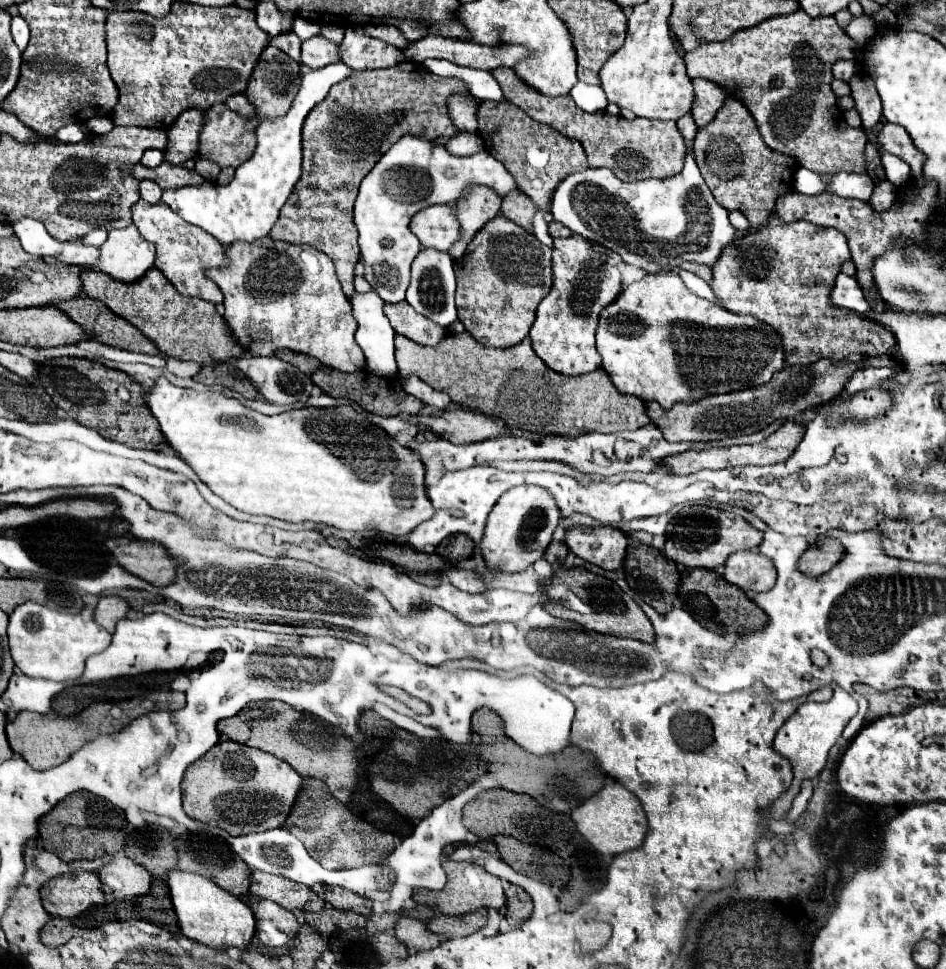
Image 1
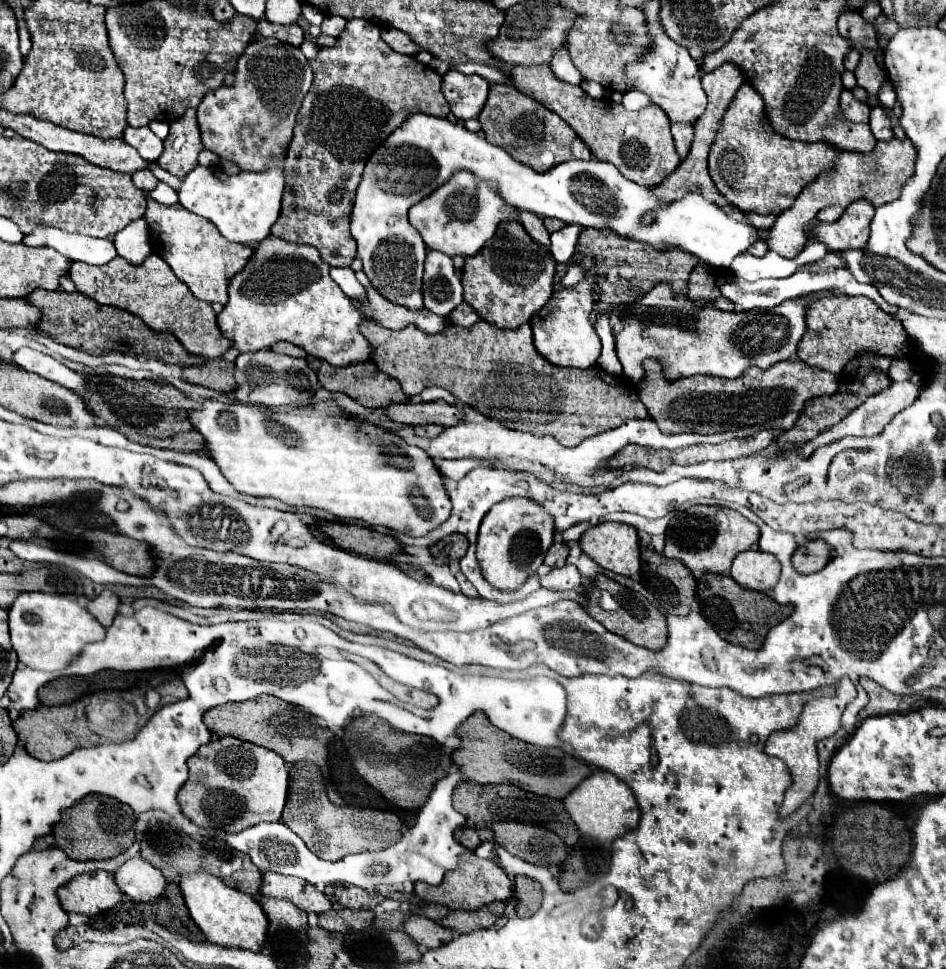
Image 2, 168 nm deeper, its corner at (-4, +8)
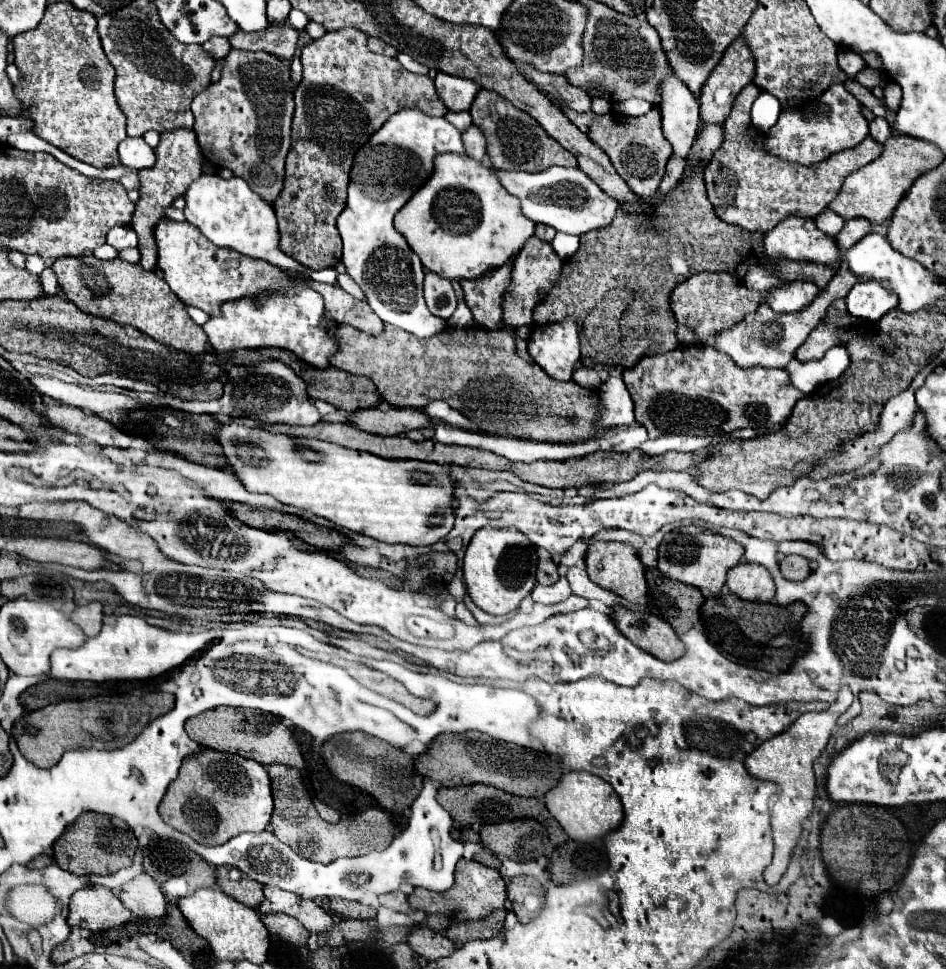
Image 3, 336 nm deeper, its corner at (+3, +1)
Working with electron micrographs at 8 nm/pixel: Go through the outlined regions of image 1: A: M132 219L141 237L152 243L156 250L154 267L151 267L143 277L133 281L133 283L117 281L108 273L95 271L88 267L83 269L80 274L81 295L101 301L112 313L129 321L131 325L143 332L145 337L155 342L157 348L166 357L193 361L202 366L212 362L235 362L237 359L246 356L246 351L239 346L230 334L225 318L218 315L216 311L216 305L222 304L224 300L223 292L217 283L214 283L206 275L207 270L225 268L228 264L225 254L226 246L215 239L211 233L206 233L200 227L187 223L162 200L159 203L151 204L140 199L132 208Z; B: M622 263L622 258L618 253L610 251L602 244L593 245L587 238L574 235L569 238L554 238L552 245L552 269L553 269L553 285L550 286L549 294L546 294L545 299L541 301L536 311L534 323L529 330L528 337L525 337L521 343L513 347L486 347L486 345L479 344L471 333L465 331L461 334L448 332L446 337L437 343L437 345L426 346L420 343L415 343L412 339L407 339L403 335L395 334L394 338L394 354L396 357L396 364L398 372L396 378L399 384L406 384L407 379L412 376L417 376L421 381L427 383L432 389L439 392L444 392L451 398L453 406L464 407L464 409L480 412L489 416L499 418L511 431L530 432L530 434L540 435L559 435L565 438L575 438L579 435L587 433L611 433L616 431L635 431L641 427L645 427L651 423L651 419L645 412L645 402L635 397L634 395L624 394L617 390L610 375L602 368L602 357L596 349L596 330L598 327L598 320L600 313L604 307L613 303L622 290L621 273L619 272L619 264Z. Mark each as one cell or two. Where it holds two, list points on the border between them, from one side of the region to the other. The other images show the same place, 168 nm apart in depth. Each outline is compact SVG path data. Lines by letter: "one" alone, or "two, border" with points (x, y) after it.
A: two, border (154, 267), (185, 296), (203, 298), (215, 305)
B: two, border (528, 335), (532, 350), (550, 368), (557, 372), (574, 376), (601, 368)

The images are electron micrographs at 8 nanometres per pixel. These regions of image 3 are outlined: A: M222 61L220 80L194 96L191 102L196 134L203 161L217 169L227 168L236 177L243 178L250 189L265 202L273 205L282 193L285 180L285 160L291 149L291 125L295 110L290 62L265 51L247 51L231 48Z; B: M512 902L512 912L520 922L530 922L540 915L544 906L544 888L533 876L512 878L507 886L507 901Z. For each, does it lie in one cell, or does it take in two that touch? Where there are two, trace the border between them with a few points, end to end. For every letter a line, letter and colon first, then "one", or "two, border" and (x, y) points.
A: one
B: one

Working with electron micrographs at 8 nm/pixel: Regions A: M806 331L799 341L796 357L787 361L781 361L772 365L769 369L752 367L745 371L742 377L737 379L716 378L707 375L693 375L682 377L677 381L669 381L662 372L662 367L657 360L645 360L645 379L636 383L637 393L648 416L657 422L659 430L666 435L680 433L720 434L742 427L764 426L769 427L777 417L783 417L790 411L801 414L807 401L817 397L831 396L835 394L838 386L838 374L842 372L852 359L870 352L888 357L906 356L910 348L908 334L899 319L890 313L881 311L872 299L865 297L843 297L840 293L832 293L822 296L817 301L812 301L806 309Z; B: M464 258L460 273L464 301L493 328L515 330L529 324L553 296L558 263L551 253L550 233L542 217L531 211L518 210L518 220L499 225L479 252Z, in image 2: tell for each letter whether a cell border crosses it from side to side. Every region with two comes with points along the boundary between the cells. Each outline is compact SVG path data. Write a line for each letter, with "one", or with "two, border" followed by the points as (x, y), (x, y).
A: two, border (796, 357), (812, 366), (818, 366), (837, 374)
B: two, border (519, 219), (520, 224), (535, 240), (549, 248)

